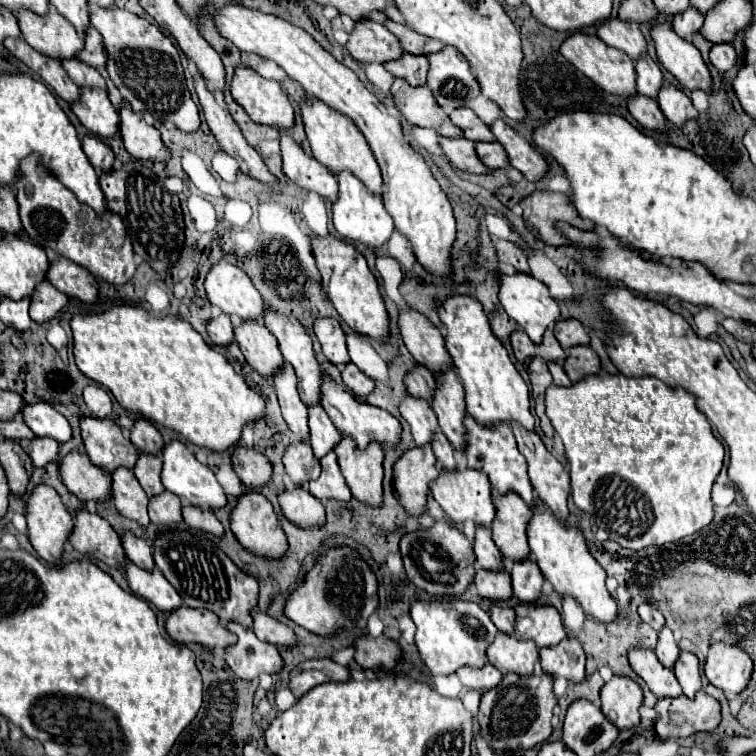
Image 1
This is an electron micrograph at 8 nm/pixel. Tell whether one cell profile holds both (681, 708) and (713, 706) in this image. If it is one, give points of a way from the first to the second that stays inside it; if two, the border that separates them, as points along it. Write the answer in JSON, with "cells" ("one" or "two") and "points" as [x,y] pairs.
{"cells":"one","points":[[697,707]]}

